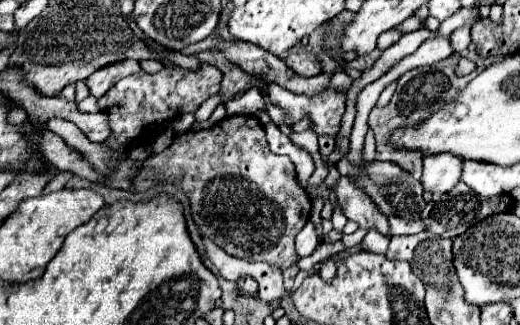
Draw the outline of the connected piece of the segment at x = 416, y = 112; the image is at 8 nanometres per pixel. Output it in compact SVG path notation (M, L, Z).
M471 52L471 60L477 64L477 68L467 74L467 76L457 76L455 68L457 68L457 56L449 56L429 68L415 68L405 72L399 80L397 80L397 90L391 98L391 102L385 108L375 108L369 116L369 124L375 132L375 140L377 140L376 161L391 161L401 164L405 170L409 170L417 180L421 178L421 170L423 170L423 156L417 150L399 150L391 144L391 136L395 134L395 130L403 130L403 128L417 128L425 122L427 116L431 116L433 112L437 112L441 106L445 106L447 102L453 102L455 96L479 74L483 72L489 64L501 62L503 56L493 56L493 58L481 58L479 54Z

